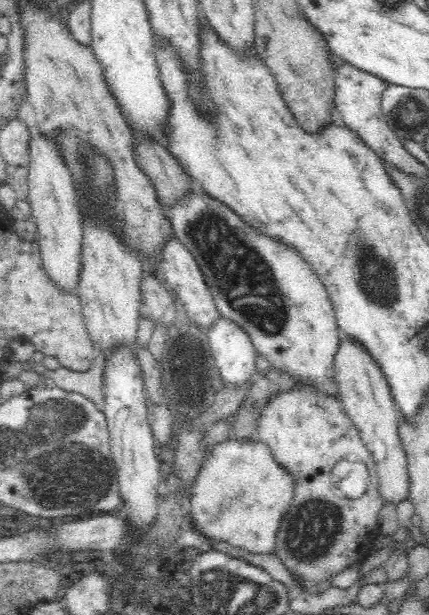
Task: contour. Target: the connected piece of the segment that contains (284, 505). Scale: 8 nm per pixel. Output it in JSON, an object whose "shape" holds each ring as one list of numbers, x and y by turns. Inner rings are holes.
{"shape":[[256,438,250,439,225,439,221,443,217,443,202,461,202,466,199,468,199,473,193,484,193,491,191,494,191,513,188,513,189,519,191,519,191,524,193,528,196,529,201,535,204,535,211,544,225,544,225,546,231,546,235,550,244,550,251,554,271,554,274,552,276,545,276,535,280,524,285,517,285,511,291,507,291,501,293,501,293,493,295,493,295,478,285,471,278,463,275,461,271,450,264,444,258,441]]}

